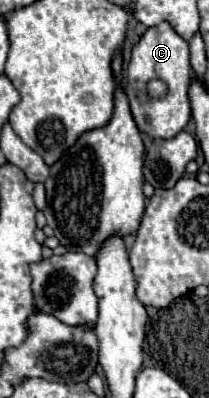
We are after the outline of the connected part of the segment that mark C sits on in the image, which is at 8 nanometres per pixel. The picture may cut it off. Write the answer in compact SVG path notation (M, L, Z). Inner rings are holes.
M168 22L148 28L146 34L140 38L140 42L132 48L132 60L128 64L126 74L126 96L130 102L130 112L140 132L144 132L150 138L170 140L184 130L184 126L190 120L190 100L188 100L190 78L192 78L192 66L190 66L188 42L182 40ZM156 78L166 82L168 86L168 94L164 98L152 98L146 90L146 84Z

